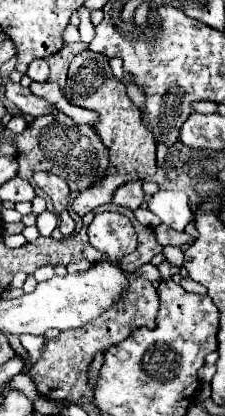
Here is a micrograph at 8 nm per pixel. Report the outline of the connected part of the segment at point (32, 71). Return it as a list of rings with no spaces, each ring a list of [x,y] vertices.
[[[33,60],[29,64],[29,70],[27,70],[27,76],[35,82],[47,82],[49,80],[49,66],[45,60]]]

